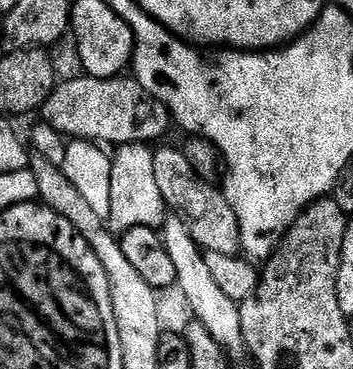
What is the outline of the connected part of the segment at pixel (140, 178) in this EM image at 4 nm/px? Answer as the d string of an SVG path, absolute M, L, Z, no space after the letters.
M124 143L112 155L112 209L108 226L117 236L137 227L161 228L168 218L168 208L156 185L154 151L144 143Z

